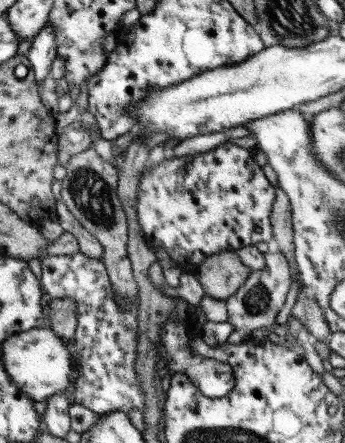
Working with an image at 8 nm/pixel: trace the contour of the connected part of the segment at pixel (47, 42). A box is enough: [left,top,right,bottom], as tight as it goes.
[25,21,57,85]

